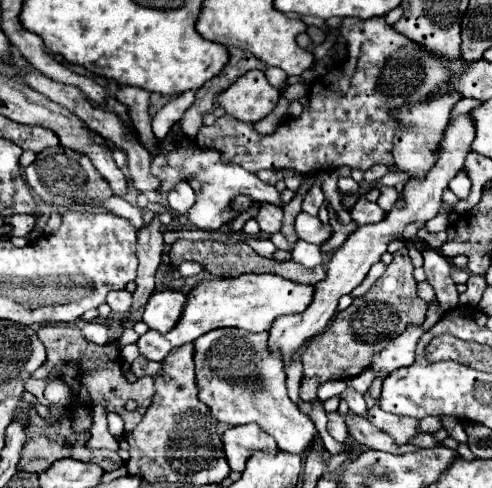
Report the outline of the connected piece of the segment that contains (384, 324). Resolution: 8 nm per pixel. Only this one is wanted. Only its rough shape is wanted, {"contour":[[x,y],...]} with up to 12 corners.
{"contour":[[408,248],[314,336],[302,400],[426,318]]}

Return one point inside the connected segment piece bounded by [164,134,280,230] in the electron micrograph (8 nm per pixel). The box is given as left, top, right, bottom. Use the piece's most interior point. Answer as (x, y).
(215, 182)

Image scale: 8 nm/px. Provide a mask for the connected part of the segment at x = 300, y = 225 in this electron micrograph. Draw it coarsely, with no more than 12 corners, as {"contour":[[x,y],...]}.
{"contour":[[300,212],[296,232],[302,240],[322,246],[332,226]]}

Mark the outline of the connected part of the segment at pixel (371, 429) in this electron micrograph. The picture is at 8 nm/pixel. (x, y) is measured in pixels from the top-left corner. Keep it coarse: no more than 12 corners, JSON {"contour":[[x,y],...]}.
{"contour":[[340,414],[350,436],[372,450],[412,452],[416,446],[392,444],[366,418]]}

